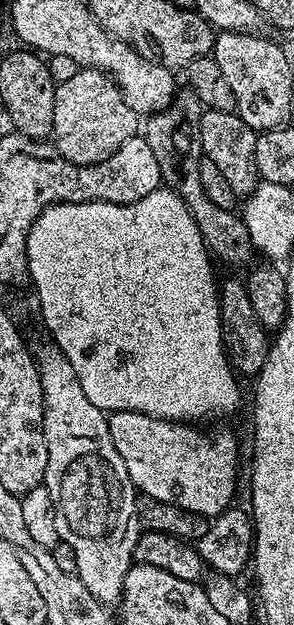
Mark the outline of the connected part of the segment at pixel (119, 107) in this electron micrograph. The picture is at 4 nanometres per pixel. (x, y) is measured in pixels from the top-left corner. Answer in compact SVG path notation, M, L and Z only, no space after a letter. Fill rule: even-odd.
M82 69L55 88L55 120L52 145L61 157L77 166L107 160L122 149L139 130L139 116L123 98L123 92L104 70ZM138 122L138 126L137 126Z

